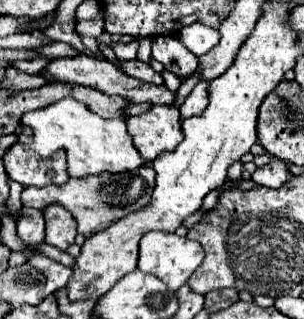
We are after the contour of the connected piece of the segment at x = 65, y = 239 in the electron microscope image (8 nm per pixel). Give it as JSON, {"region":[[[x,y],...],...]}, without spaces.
{"region":[[[48,205],[44,209],[44,219],[46,219],[46,243],[66,251],[76,237],[76,221],[72,213],[68,213],[62,205]]]}

